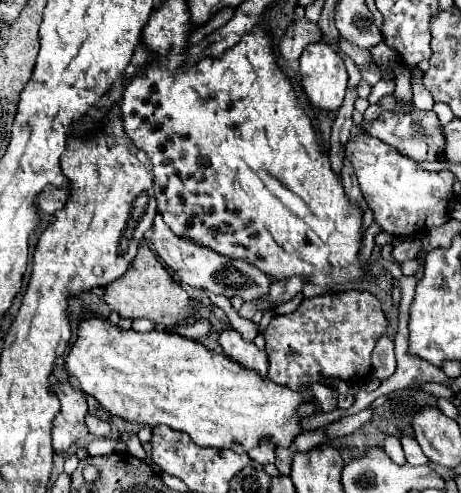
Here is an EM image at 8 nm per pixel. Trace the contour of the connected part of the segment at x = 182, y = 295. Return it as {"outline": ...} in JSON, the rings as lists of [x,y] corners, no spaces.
{"outline":[[[141,247],[135,261],[129,265],[127,273],[107,287],[105,291],[105,303],[119,313],[121,319],[149,319],[159,329],[173,331],[175,325],[189,321],[199,311],[199,301],[191,299],[185,289],[167,273],[167,269],[161,265],[161,261],[155,257],[155,253],[149,247]]]}

